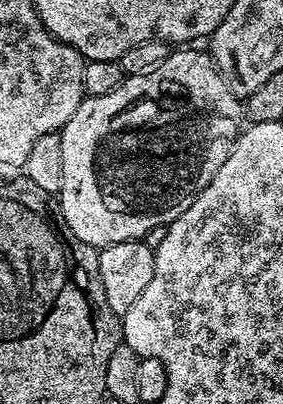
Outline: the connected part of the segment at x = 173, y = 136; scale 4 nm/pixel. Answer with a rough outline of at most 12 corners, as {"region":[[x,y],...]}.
{"region":[[207,52],[85,96],[58,213],[102,250],[169,226],[242,132]]}

